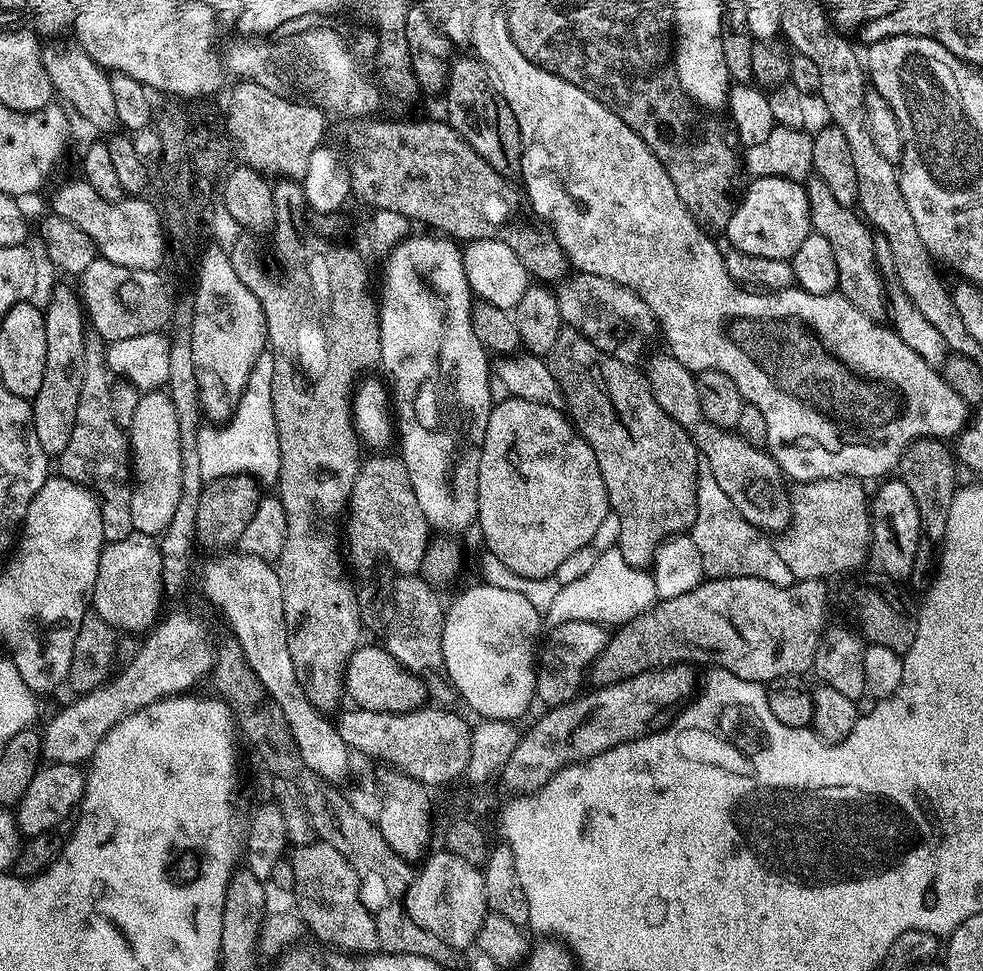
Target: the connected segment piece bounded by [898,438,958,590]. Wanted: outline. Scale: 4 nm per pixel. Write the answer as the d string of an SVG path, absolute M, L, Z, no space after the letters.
M925 438L909 444L906 454L902 454L898 479L906 482L910 494L918 505L918 518L922 539L918 546L918 554L914 562L914 570L910 581L911 587L924 590L932 584L934 573L938 568L938 546L943 545L946 534L946 522L950 522L950 502L954 502L954 494L958 487L956 481L957 459L945 441Z

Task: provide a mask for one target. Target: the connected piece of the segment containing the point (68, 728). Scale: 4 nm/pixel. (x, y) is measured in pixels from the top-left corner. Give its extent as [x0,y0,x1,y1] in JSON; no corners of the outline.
[40,612,218,766]

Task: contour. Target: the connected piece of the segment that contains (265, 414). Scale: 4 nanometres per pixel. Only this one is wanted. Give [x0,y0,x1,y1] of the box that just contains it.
[198,351,280,474]

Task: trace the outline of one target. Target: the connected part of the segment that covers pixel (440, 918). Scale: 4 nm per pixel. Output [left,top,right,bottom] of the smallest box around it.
[404,850,490,950]

